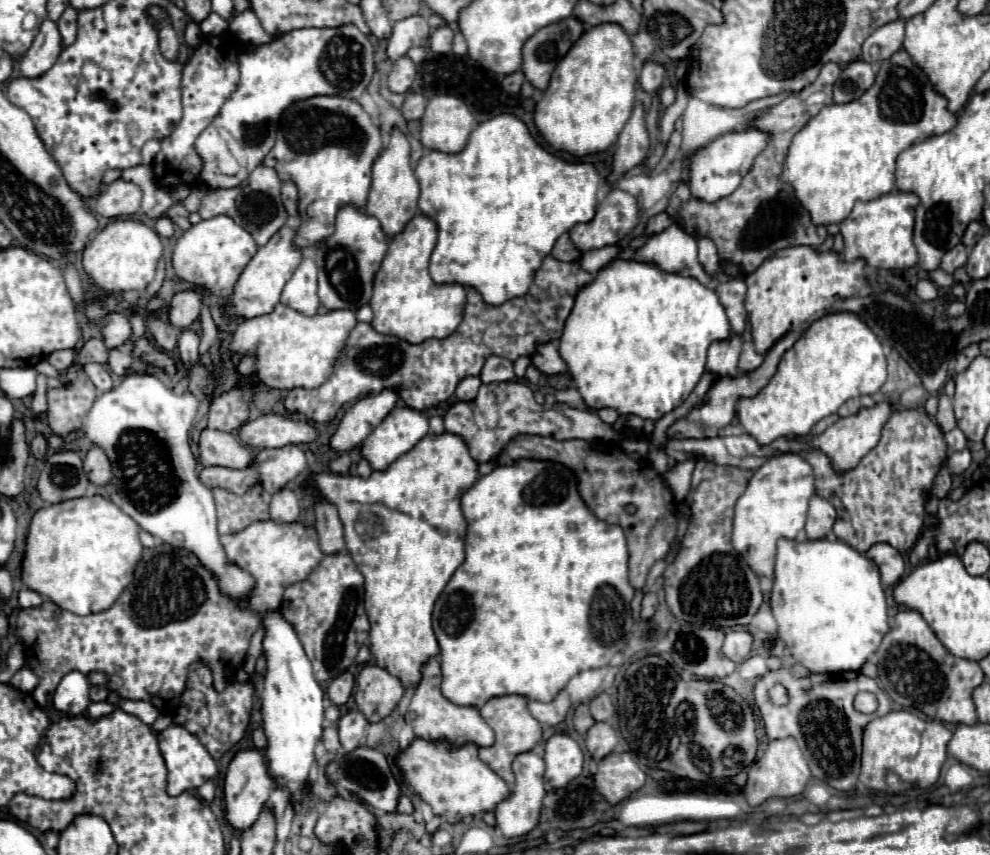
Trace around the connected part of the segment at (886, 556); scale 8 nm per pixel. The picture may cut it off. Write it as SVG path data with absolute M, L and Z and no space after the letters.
M876 543L866 551L866 557L872 559L878 569L884 585L894 585L904 573L904 559L902 555L888 543Z

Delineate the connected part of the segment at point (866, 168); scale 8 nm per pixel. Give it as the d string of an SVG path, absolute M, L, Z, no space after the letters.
M898 49L886 61L882 61L876 81L864 97L850 101L848 105L826 105L814 115L800 133L796 133L790 153L784 165L782 179L792 183L796 197L810 211L814 225L842 223L858 199L870 201L896 189L896 157L914 143L920 143L932 135L942 135L956 125L958 115L948 111L948 99L940 95L930 83L928 75L914 65L906 49Z

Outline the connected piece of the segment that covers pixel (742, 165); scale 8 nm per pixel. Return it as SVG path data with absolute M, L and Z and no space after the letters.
M746 129L740 133L728 133L718 139L714 139L710 145L702 147L690 163L690 173L688 173L688 185L692 189L694 197L700 197L704 201L718 201L732 191L738 189L742 177L748 173L752 167L754 159L764 151L768 143L768 135L758 131L758 129Z

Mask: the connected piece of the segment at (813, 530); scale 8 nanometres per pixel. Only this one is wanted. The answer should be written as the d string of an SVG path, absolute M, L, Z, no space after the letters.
M814 495L810 499L810 509L808 509L808 521L804 527L806 539L824 539L826 533L832 529L836 521L836 511L834 507L820 495Z

